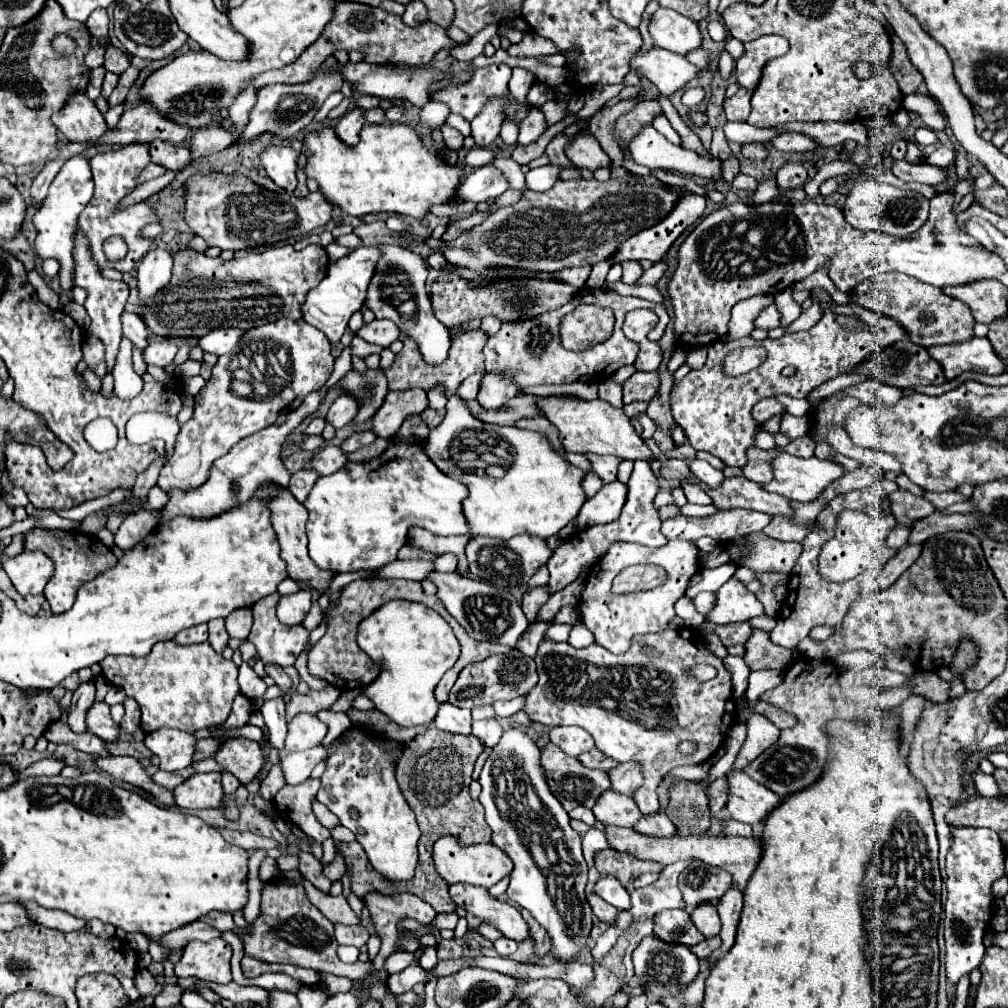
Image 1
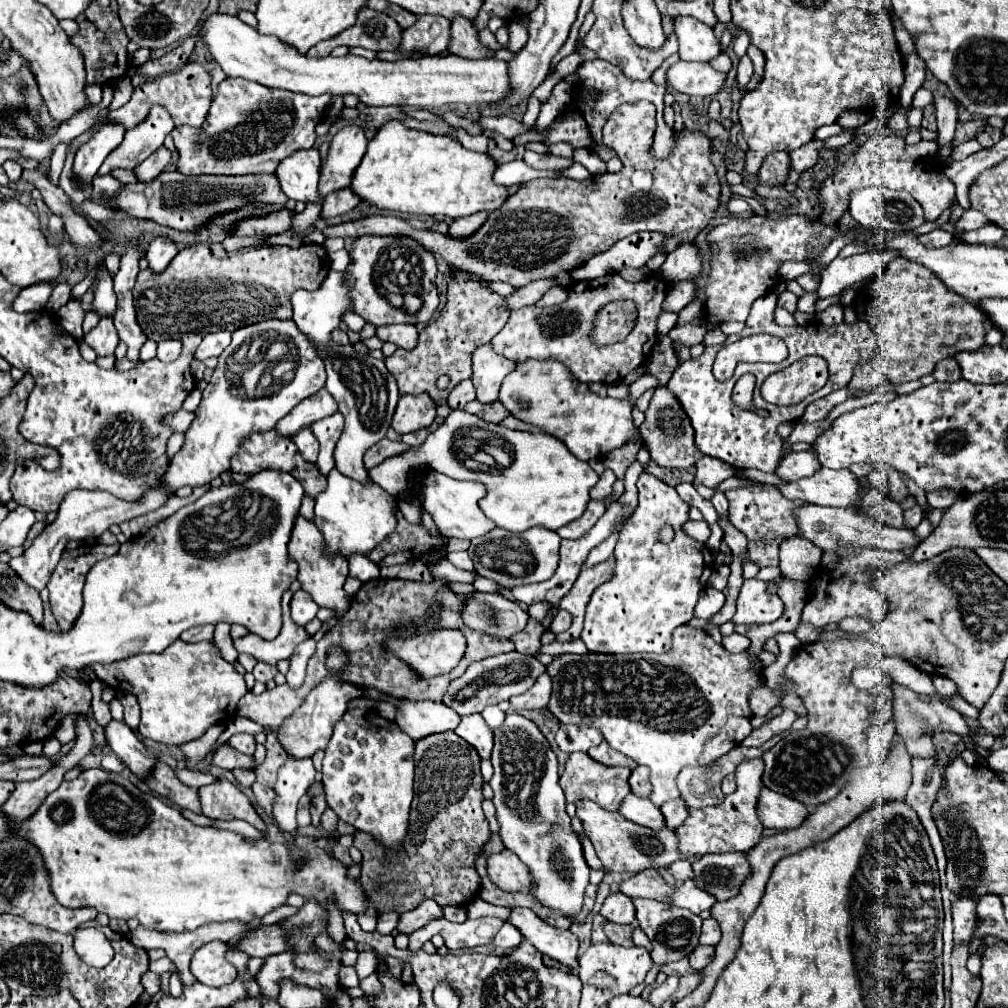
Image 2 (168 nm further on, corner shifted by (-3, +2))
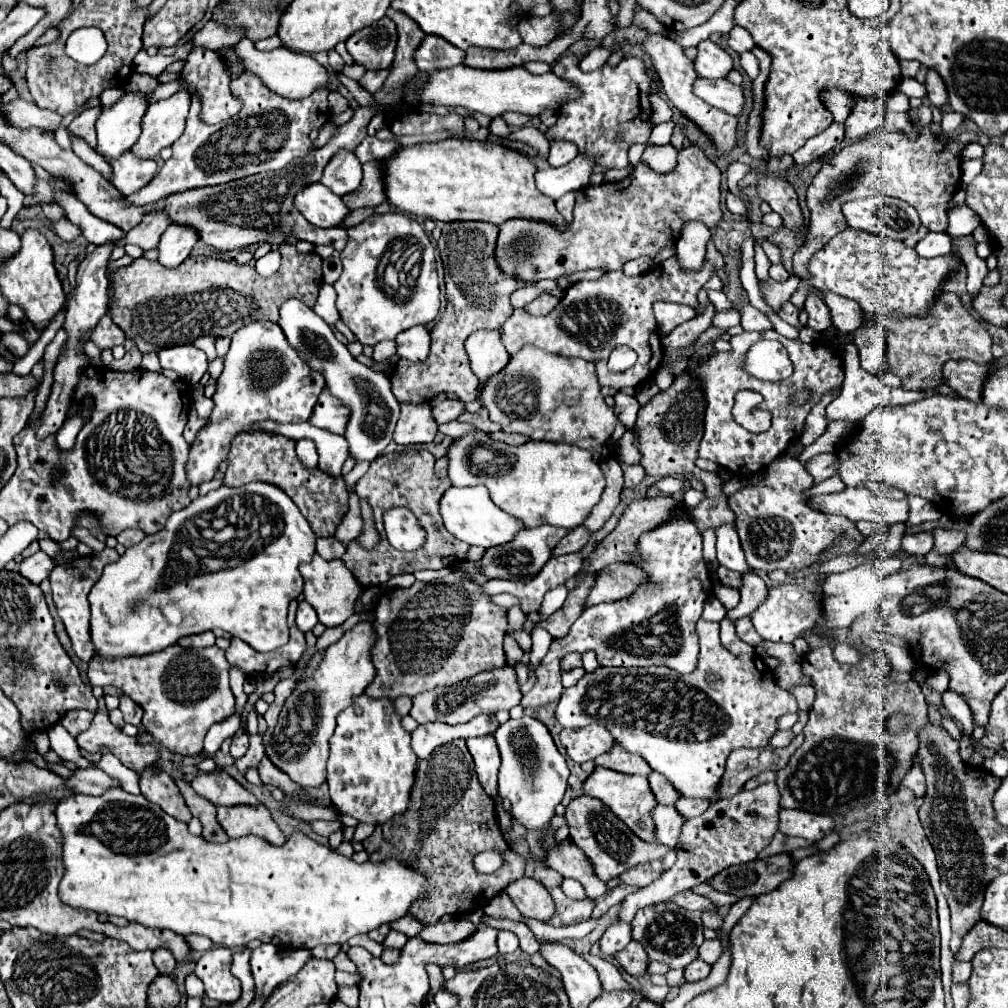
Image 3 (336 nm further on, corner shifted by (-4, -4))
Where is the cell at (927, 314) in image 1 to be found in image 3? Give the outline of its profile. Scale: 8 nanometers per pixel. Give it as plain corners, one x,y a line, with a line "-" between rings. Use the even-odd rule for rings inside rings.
940,293
940,301
932,305
932,313
924,317
888,317
880,325
886,327
888,369
902,379
904,389
926,391
944,385
942,367
950,359
970,359
974,363
992,363
990,333
964,309
958,295

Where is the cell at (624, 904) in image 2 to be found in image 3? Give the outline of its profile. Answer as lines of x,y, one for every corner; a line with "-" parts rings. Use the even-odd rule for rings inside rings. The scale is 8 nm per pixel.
614,919
614,923
608,927
608,931
600,939
600,953
604,957
614,957
614,953
622,951
630,943
628,929
630,929
628,923

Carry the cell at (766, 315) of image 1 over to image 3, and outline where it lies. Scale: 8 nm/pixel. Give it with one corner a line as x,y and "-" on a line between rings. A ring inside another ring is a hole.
844,229
810,257
808,279
800,279
800,287
790,301
802,310
812,287
824,291
828,289
832,293
854,299
864,311
864,325
860,325
852,333
852,343
858,347
860,367
872,375
878,375
882,369
886,369
886,331
884,327
876,327
870,323
874,319
900,315
926,317
930,305
936,301
942,289
942,283
958,271
958,265
960,261
952,253
924,259
916,253
916,249
906,247
902,241
866,231

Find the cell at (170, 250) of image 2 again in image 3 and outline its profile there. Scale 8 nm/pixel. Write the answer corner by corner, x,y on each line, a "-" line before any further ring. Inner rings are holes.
172,223
164,231
164,237
160,239
160,245
158,245
160,257
158,257
158,261
164,267
178,267
190,255
190,251
198,243
198,239
200,239
200,235
194,227

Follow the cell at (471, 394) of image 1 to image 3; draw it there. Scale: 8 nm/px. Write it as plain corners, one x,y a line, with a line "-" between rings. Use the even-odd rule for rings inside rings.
442,401
438,405
432,405
432,417
434,421
440,425
440,423
448,423
448,421
454,421
460,413
464,411
464,403
462,401

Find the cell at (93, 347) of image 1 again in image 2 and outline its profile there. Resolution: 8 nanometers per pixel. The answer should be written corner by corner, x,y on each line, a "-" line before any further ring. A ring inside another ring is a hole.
101,319
99,325
95,329
91,329
83,341
99,355
99,357
107,357
115,353
115,347
119,343
119,335
115,331
113,319

